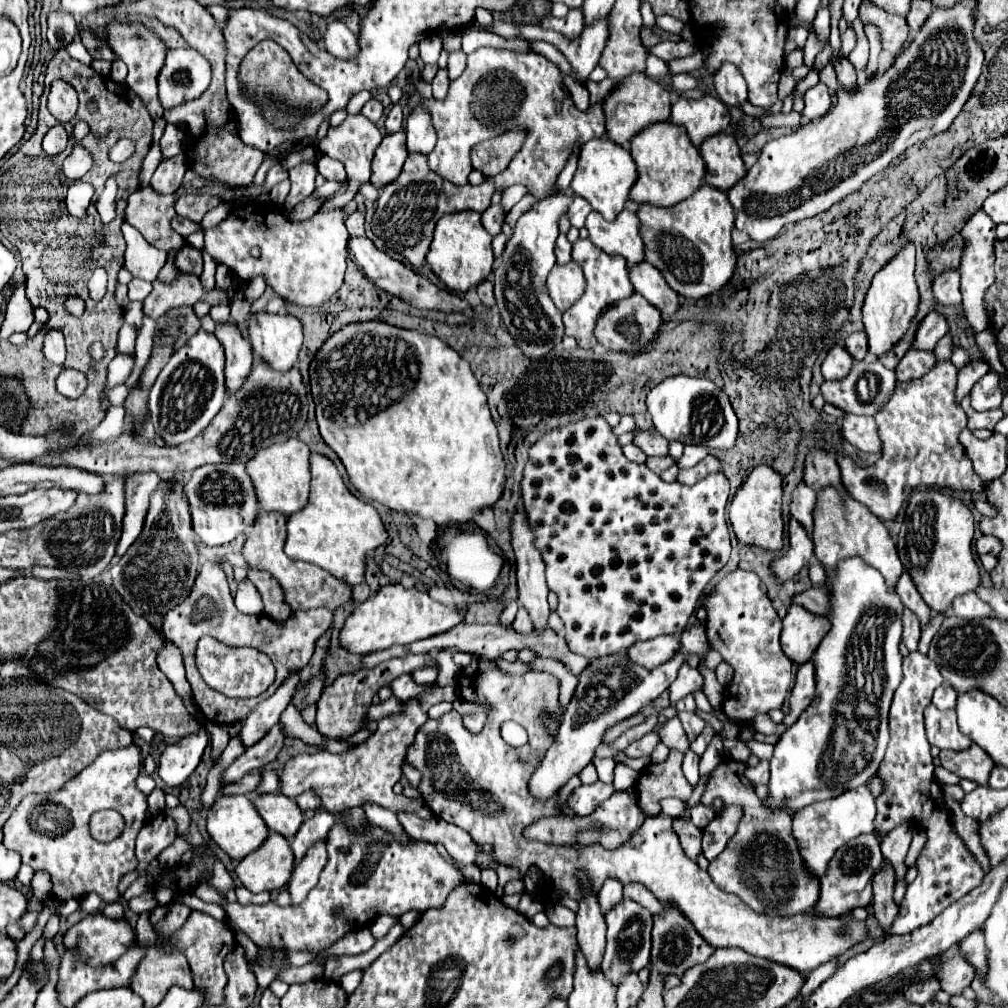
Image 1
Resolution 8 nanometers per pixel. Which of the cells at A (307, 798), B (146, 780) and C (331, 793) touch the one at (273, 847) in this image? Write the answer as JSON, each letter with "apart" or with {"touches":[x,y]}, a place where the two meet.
{"A":"apart","B":"apart","C":"apart"}

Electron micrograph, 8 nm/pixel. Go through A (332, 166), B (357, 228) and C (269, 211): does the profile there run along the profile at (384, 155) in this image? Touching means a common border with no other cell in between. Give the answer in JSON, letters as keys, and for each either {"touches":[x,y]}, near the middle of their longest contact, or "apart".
{"A":"apart","B":"apart","C":"apart"}

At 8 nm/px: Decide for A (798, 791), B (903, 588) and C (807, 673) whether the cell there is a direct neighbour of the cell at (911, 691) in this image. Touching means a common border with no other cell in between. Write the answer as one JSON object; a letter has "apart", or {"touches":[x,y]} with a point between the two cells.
{"A":{"touches":[888,717]},"B":{"touches":[914,615]},"C":"apart"}

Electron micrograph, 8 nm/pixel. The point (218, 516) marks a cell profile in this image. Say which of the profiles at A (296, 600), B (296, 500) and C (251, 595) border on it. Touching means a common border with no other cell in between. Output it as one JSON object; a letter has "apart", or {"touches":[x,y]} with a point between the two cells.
{"A":{"touches":[254,520]},"B":{"touches":[253,486]},"C":"apart"}

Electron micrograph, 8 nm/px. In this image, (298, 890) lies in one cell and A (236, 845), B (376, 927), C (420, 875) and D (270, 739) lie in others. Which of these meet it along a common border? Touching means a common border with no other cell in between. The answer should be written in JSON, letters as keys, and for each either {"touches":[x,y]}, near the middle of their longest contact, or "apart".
{"A":"apart","B":"apart","C":{"touches":[318,877]},"D":"apart"}

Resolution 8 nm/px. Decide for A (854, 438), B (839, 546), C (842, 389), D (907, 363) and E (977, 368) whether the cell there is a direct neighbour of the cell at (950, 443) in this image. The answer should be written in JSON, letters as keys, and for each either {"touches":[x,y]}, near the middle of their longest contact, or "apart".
{"A":{"touches":[877,431]},"B":{"touches":[866,507]},"C":{"touches":[888,399]},"D":{"touches":[916,378]},"E":{"touches":[954,388]}}

